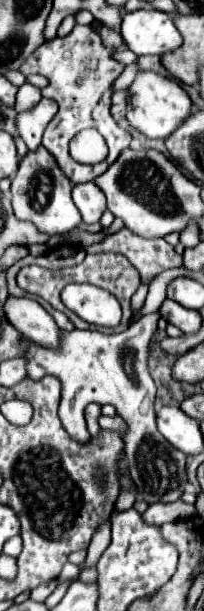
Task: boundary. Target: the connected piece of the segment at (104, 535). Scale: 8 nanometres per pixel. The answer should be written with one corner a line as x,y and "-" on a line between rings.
106,520
104,524
100,524
100,528
96,530
96,534
92,536
92,542
88,546
88,558
80,566
80,570
86,568
86,566
94,566
98,562
98,558
102,556
102,552
108,548
108,544
110,544
110,520

